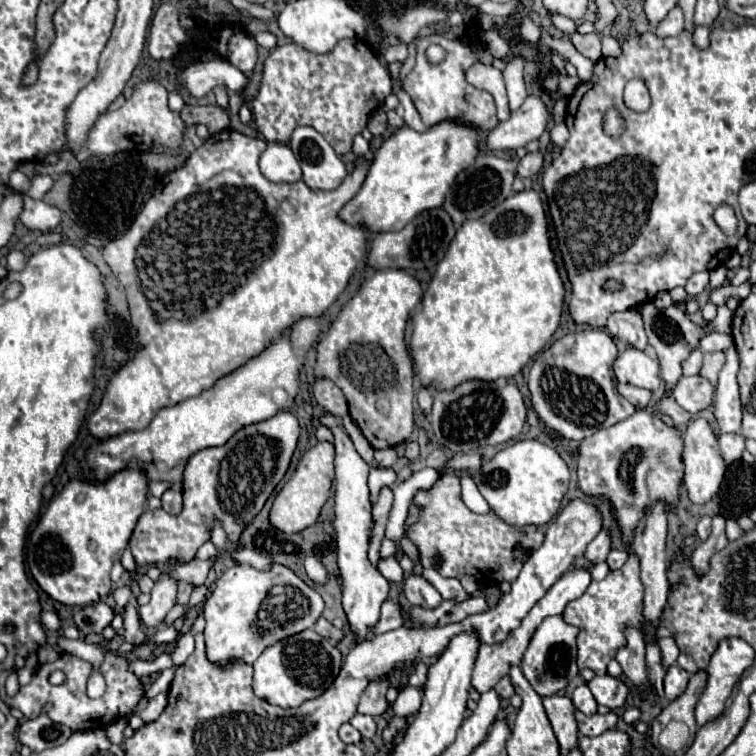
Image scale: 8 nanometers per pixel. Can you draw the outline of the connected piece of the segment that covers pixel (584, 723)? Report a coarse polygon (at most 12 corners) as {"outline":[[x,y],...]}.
{"outline":[[576,710],[578,730],[584,736],[598,736],[612,730],[618,714],[586,716]]}

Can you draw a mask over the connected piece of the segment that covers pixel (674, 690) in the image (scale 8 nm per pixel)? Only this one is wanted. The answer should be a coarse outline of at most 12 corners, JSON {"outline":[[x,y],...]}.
{"outline":[[670,666],[664,678],[666,698],[676,700],[688,684],[690,674]]}

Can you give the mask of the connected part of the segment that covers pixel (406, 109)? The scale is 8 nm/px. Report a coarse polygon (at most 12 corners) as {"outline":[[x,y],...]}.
{"outline":[[404,90],[396,96],[400,106],[398,116],[404,118],[410,128],[418,132],[426,130],[418,110]]}

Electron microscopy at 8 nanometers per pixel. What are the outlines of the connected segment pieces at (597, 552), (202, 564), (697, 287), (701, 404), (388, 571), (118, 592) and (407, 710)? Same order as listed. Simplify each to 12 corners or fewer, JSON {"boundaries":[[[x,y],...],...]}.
{"boundaries":[[[606,530],[588,544],[584,558],[592,564],[604,562],[610,552]],[[198,560],[196,564],[178,564],[174,576],[180,582],[190,580],[202,586],[214,560]],[[696,272],[686,282],[686,292],[698,296],[708,286],[708,272]],[[682,376],[672,396],[696,414],[710,406],[714,388],[702,376]],[[394,556],[380,558],[378,570],[390,582],[402,582],[404,570]],[[130,586],[118,588],[113,593],[116,606],[124,608],[133,598]],[[414,686],[398,694],[392,710],[406,718],[418,712],[422,692]]]}

